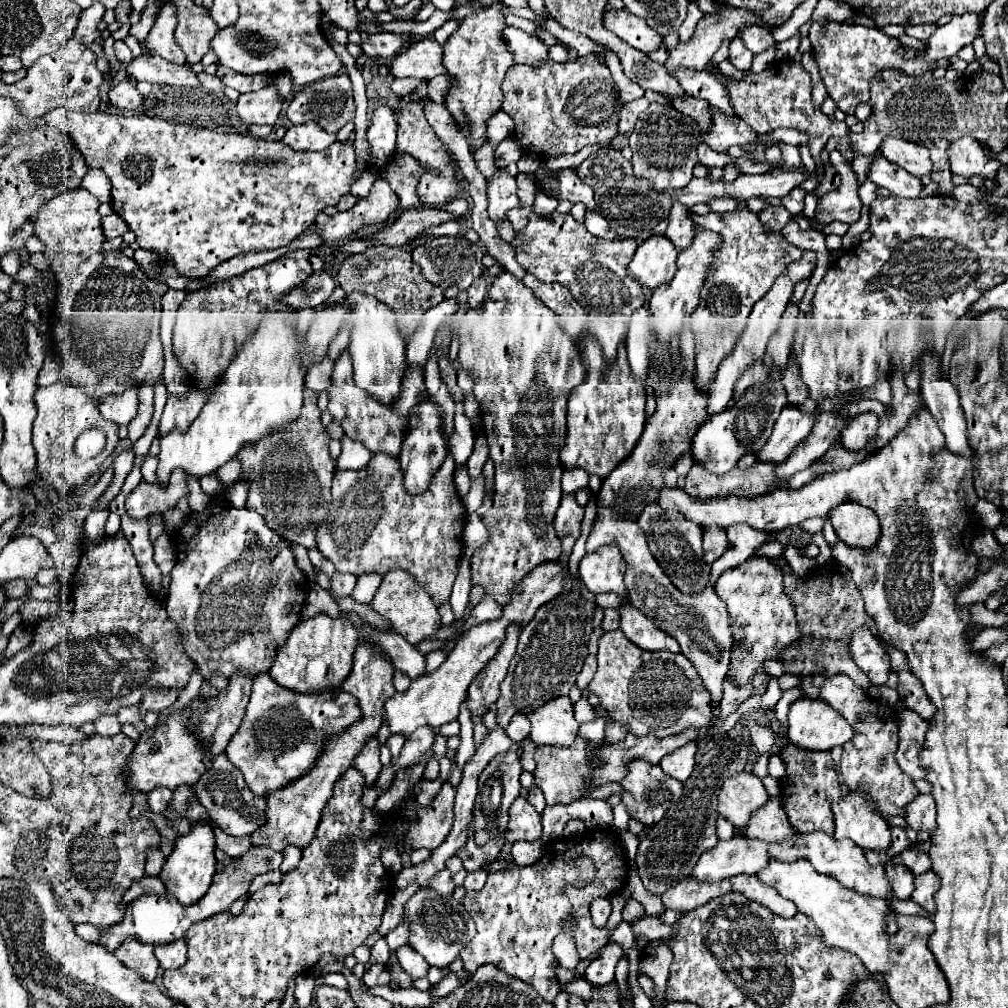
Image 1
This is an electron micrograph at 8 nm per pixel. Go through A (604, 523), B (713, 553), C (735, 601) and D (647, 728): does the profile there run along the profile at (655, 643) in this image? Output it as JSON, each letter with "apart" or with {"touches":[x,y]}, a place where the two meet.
{"A":{"touches":[655,623]},"B":"apart","C":"apart","D":{"touches":[645,649]}}

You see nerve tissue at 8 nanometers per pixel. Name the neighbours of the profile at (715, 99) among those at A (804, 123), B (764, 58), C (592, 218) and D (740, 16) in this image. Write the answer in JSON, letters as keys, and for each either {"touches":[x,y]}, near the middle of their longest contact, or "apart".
{"A":{"touches":[726,89]},"B":"apart","C":"apart","D":{"touches":[688,68]}}

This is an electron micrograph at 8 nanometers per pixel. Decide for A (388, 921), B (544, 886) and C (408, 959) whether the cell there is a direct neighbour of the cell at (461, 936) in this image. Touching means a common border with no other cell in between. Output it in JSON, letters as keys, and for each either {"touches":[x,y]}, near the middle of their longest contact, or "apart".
{"A":{"touches":[407,902]},"B":{"touches":[475,927]},"C":{"touches":[419,954]}}

